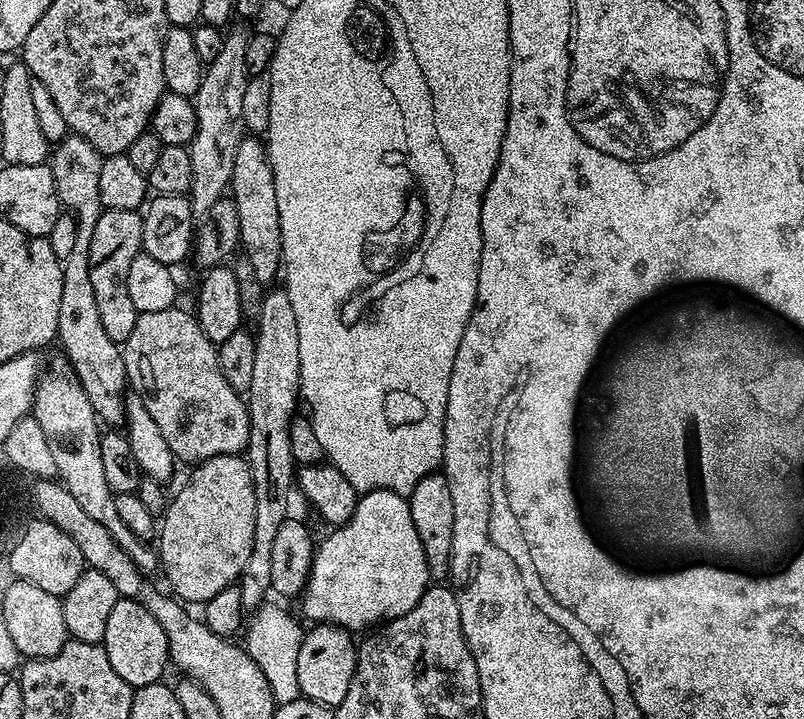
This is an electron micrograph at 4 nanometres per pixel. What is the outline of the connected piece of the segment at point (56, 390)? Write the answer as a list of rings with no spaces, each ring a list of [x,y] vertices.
[[[57,354],[52,365],[49,368],[47,365],[46,371],[37,379],[31,415],[38,422],[38,426],[42,426],[42,434],[46,434],[50,454],[54,454],[59,483],[63,484],[66,490],[70,490],[70,494],[74,494],[78,506],[82,506],[82,510],[86,510],[86,514],[90,514],[94,522],[102,522],[114,542],[118,542],[118,546],[126,550],[126,554],[138,565],[141,572],[152,574],[152,571],[157,571],[157,549],[151,543],[130,534],[130,530],[126,530],[123,525],[122,518],[118,518],[118,510],[114,510],[116,496],[110,486],[106,486],[106,474],[102,470],[102,424],[96,411],[90,406],[90,398],[86,398],[86,390],[82,390],[76,371],[63,355]]]

